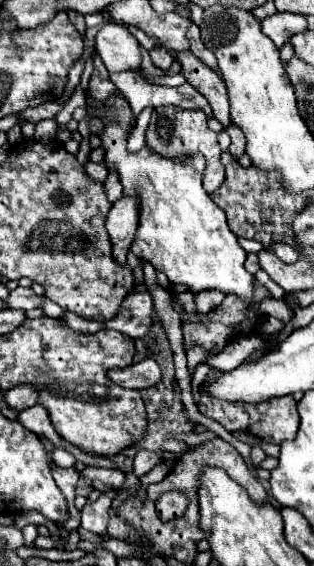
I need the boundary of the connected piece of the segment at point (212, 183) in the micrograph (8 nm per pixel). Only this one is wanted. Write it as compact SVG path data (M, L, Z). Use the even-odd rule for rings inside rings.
M164 105L164 107L156 107L150 119L150 127L146 131L146 143L152 151L156 151L162 157L168 159L182 159L186 155L194 155L200 153L206 159L206 171L204 171L204 189L206 193L214 193L220 189L220 185L224 183L224 165L220 163L220 143L218 143L218 135L208 127L206 123L206 115L202 111L186 111L174 105Z

